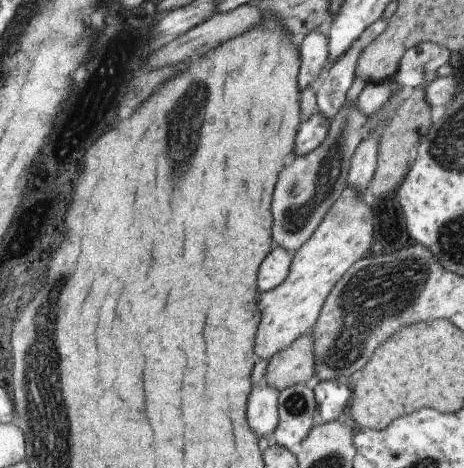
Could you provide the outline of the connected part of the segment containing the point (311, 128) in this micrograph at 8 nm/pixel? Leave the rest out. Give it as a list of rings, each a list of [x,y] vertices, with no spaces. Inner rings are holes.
[[[314,110],[311,116],[299,123],[299,130],[295,134],[295,144],[293,144],[293,154],[303,156],[319,146],[327,136],[329,126],[330,121]]]

